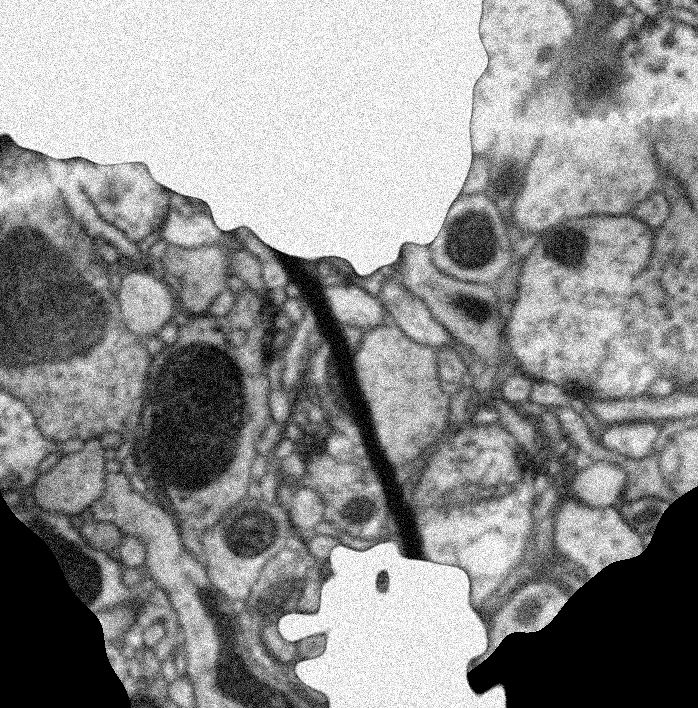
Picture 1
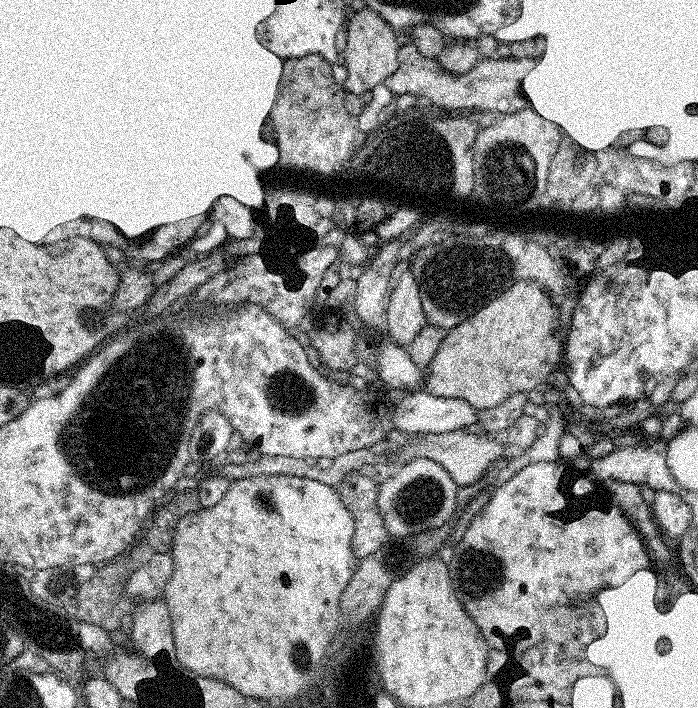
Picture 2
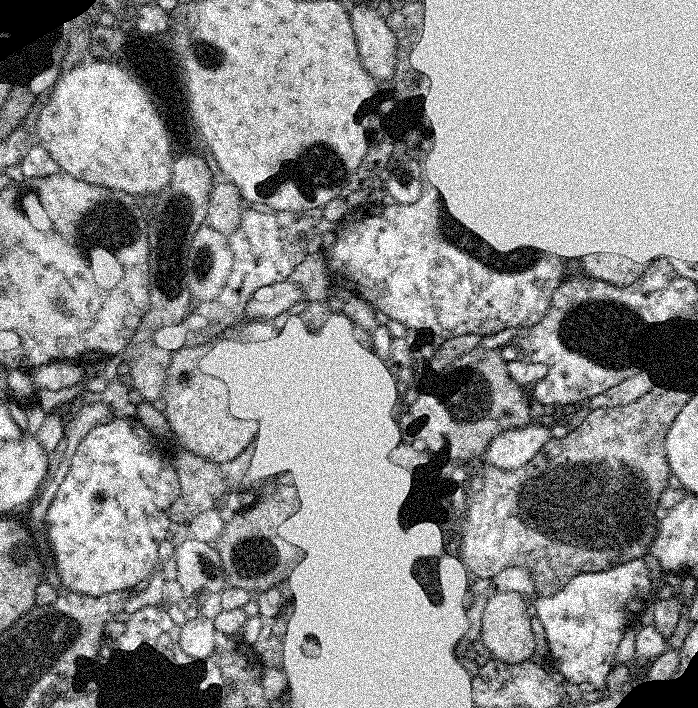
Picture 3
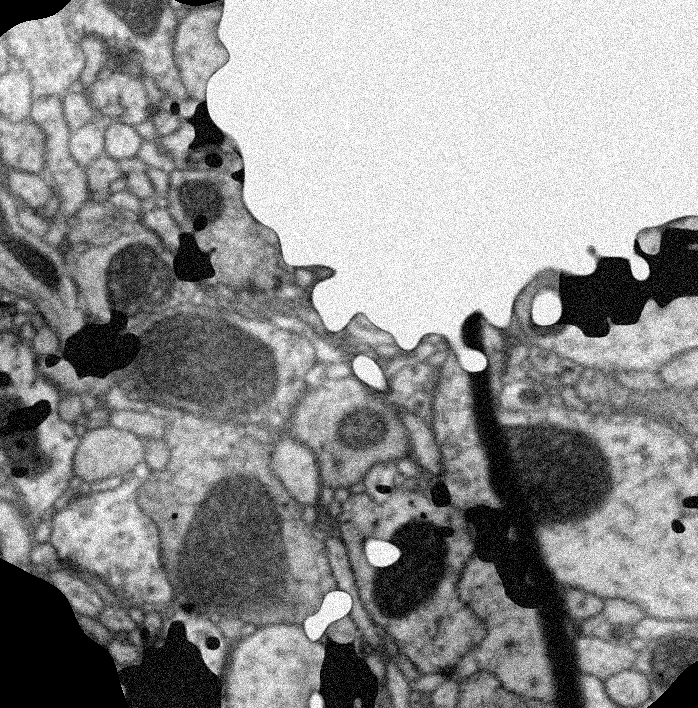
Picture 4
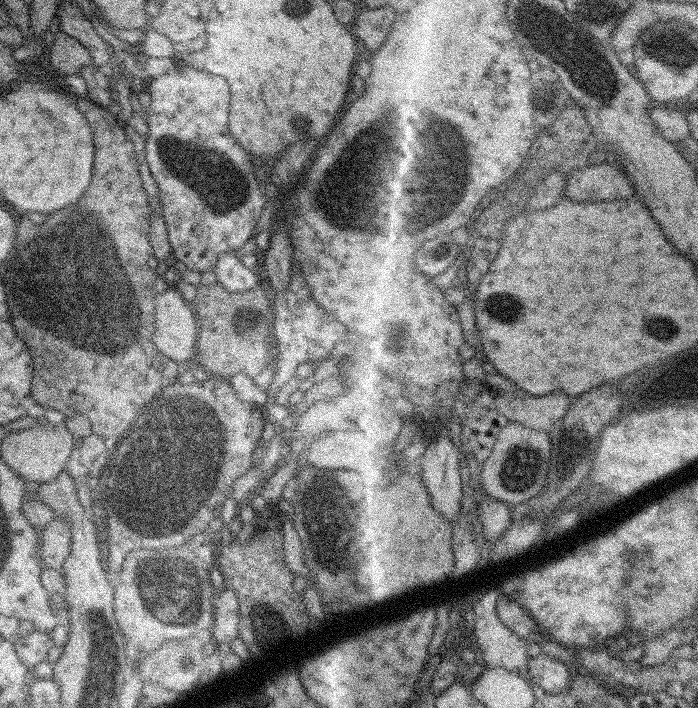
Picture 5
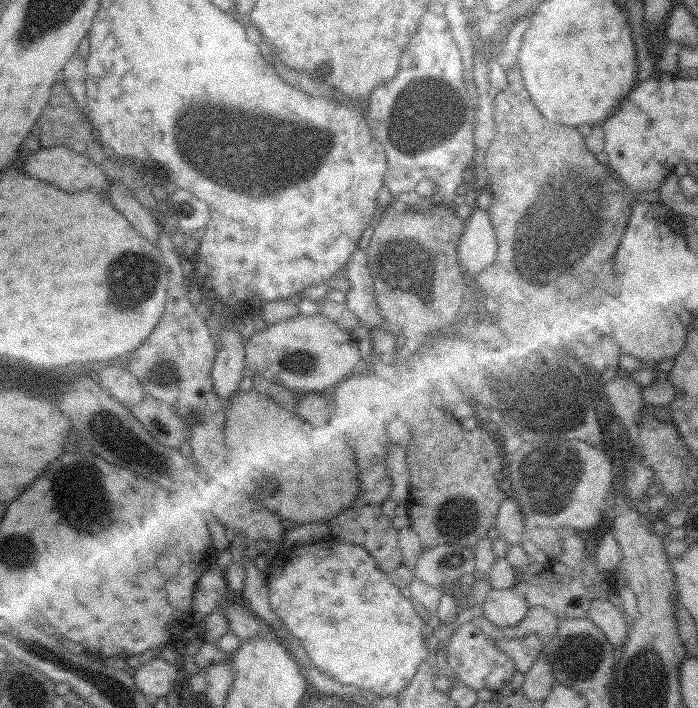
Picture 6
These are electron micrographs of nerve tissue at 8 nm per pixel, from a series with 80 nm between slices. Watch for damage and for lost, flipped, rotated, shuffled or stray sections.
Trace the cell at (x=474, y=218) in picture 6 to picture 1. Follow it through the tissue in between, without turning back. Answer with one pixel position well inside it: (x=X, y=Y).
(x=146, y=305)

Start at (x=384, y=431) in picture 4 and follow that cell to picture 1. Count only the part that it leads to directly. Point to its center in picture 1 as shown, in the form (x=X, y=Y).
(x=203, y=271)

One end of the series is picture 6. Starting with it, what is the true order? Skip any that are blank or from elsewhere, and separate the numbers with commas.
6, 3, 4, 5, 2, 1

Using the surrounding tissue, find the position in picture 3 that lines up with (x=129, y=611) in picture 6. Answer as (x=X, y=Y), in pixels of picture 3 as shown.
(x=7, y=317)

